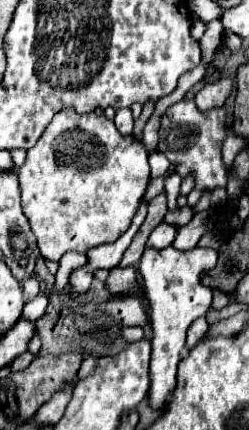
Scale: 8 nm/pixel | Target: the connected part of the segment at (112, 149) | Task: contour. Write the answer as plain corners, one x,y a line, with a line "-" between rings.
62,109
54,115
52,123
46,127
38,143
28,151
26,163
18,169
18,177
22,191
22,209
30,221
32,233
38,239
40,255
58,263
68,251
86,255
98,245
116,241
130,227
136,207
146,193
150,167
148,153
140,139
136,139
134,135
122,135
114,127
114,121
96,113
78,115
72,109

